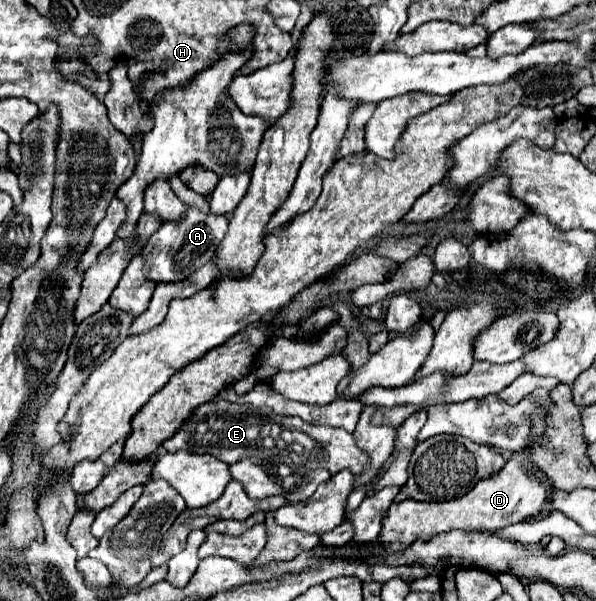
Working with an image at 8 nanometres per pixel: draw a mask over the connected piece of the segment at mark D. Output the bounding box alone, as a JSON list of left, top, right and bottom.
[377,451,547,551]

